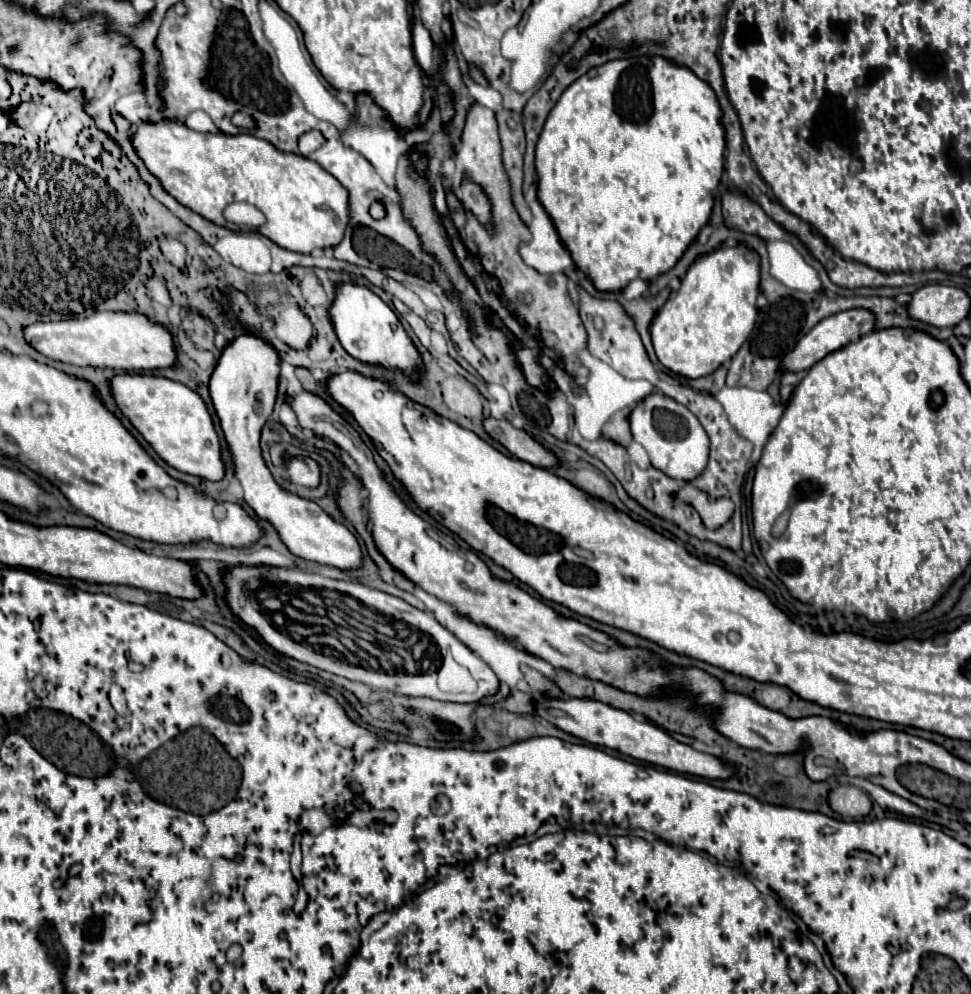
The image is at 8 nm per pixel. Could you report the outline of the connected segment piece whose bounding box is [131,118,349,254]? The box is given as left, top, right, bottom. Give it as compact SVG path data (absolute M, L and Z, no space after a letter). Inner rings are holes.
M159 120L159 122L143 122L137 126L137 130L131 134L133 148L137 156L145 162L147 170L161 182L161 186L183 206L193 210L199 216L205 216L207 220L225 226L229 230L235 230L235 224L227 222L223 218L223 208L231 204L233 200L249 202L257 206L265 214L265 224L259 228L253 226L239 226L241 232L259 232L279 244L281 248L309 254L315 248L327 248L337 246L343 238L343 232L349 224L349 208L347 208L347 190L329 174L325 172L317 162L281 152L267 140L261 140L253 134L201 134L185 124L179 124L177 120Z

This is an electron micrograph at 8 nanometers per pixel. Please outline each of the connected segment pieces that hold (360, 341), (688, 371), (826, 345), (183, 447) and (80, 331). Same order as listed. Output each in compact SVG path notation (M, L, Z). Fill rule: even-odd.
M343 282L335 290L335 300L329 308L329 318L341 346L357 360L369 364L381 364L385 368L399 368L411 376L421 368L421 356L409 336L405 334L395 312L369 288L357 282Z
M733 246L699 256L695 264L687 270L677 296L665 302L655 322L651 324L651 342L659 362L673 374L691 380L713 374L723 362L731 360L735 352L741 348L741 344L749 338L757 318L755 308L757 296L759 296L759 256L753 250Z
M845 310L845 312L837 312L825 320L821 320L813 330L809 330L799 344L795 344L795 348L781 360L779 370L781 372L805 372L811 366L815 366L819 360L823 360L827 354L841 350L843 346L859 340L861 336L869 334L875 326L875 316L869 310Z
M115 374L109 384L121 414L147 440L163 462L175 470L207 480L221 480L225 476L219 436L213 430L211 414L197 392L181 382L153 374Z
M95 312L83 320L37 322L23 328L25 340L43 356L75 366L101 366L115 370L155 370L175 364L173 336L141 314Z

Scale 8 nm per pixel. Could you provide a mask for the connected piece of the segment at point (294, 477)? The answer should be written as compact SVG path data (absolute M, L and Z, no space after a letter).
M311 458L287 460L287 476L295 484L315 488L319 484L319 466Z

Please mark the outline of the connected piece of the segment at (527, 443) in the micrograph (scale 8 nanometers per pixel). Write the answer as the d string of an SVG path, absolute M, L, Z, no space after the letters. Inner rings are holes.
M485 418L483 428L495 442L503 444L519 460L547 470L557 466L557 460L549 450L545 450L539 442L535 442L525 430L517 430L509 420Z

